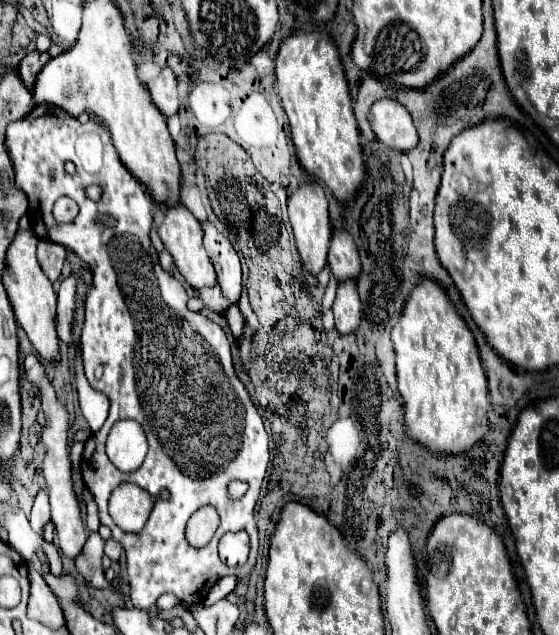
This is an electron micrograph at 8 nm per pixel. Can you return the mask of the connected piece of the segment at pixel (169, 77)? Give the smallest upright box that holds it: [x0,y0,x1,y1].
[146,68,180,116]

